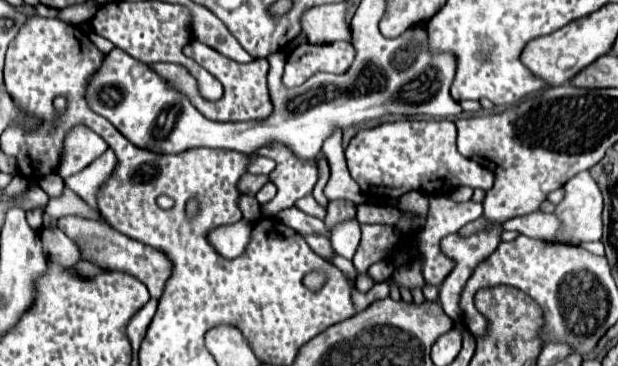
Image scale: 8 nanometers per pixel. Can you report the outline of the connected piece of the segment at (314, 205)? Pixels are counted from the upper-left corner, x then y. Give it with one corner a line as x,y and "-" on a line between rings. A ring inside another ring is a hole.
307,195
307,197
303,197
303,199
299,199
297,203
295,203
301,211
305,211
307,215
313,215
313,217
319,217
319,219
325,219
325,209
311,197
311,195

